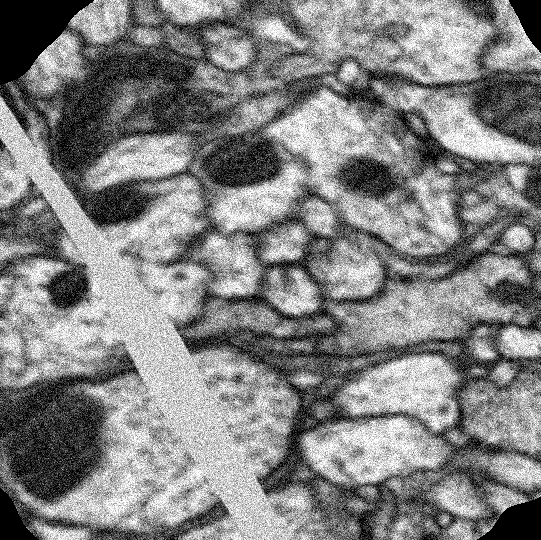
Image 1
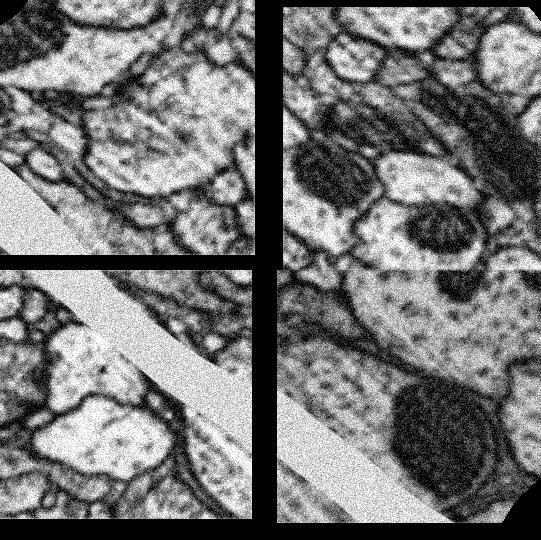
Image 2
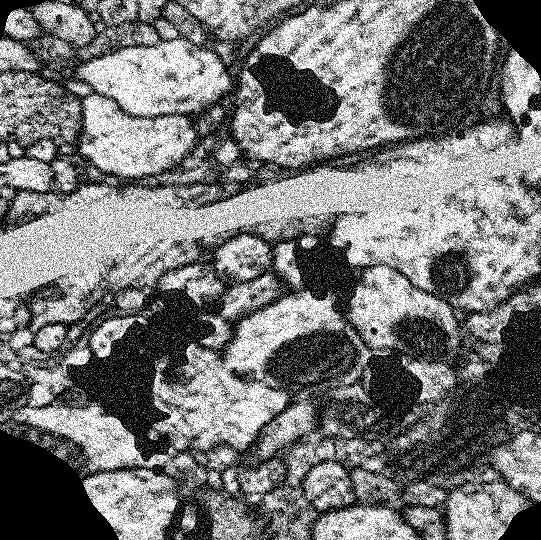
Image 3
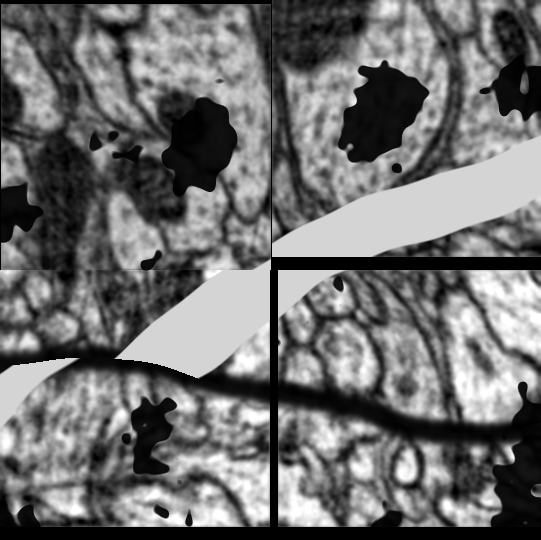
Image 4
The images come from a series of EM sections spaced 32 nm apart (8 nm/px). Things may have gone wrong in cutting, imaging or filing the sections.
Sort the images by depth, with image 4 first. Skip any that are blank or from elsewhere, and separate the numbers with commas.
4, 2, 3, 1

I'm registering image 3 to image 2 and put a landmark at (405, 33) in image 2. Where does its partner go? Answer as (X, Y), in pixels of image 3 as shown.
(367, 520)

